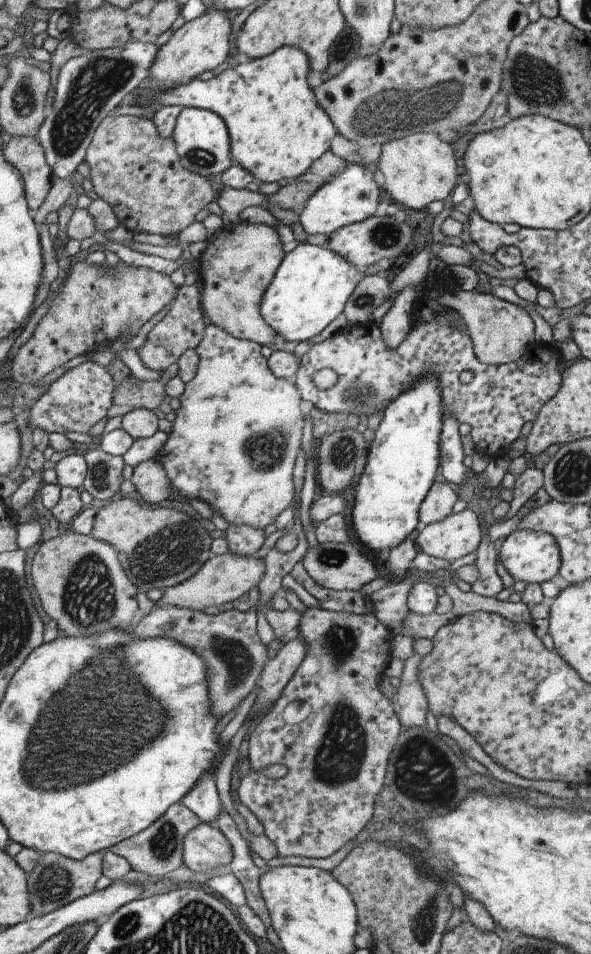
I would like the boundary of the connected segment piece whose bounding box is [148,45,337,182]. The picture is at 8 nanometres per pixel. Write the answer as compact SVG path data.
M284 45L265 57L249 59L232 69L223 71L205 82L193 78L190 82L179 83L166 89L155 91L148 98L151 109L179 105L209 110L217 114L225 124L229 134L232 164L237 163L260 182L291 181L309 171L312 163L329 149L337 132L324 109L317 103L312 89L307 85L310 63L303 51Z

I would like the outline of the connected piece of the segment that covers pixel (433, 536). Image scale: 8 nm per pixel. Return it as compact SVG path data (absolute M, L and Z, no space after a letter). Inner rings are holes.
M467 508L437 523L420 526L414 542L427 555L451 563L477 549L480 542L478 518L475 509Z

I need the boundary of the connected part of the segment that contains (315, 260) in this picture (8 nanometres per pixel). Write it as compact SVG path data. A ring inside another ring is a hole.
M298 245L285 253L260 303L261 319L279 336L297 343L319 334L337 318L362 280L361 274L325 246Z

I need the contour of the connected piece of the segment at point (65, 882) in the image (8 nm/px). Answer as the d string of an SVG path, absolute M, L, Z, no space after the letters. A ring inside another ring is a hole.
M103 852L87 854L79 861L63 857L58 853L42 855L43 858L26 876L31 916L48 914L95 891L95 881L102 876Z

